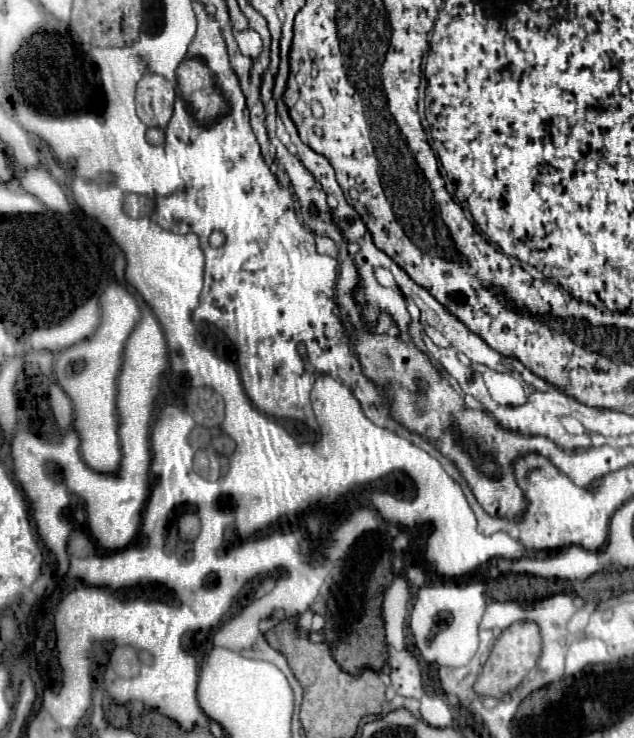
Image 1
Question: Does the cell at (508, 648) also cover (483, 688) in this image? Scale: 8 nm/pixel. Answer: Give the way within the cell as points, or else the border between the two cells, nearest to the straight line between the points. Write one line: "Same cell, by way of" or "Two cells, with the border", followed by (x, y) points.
Same cell, by way of (498, 668)

